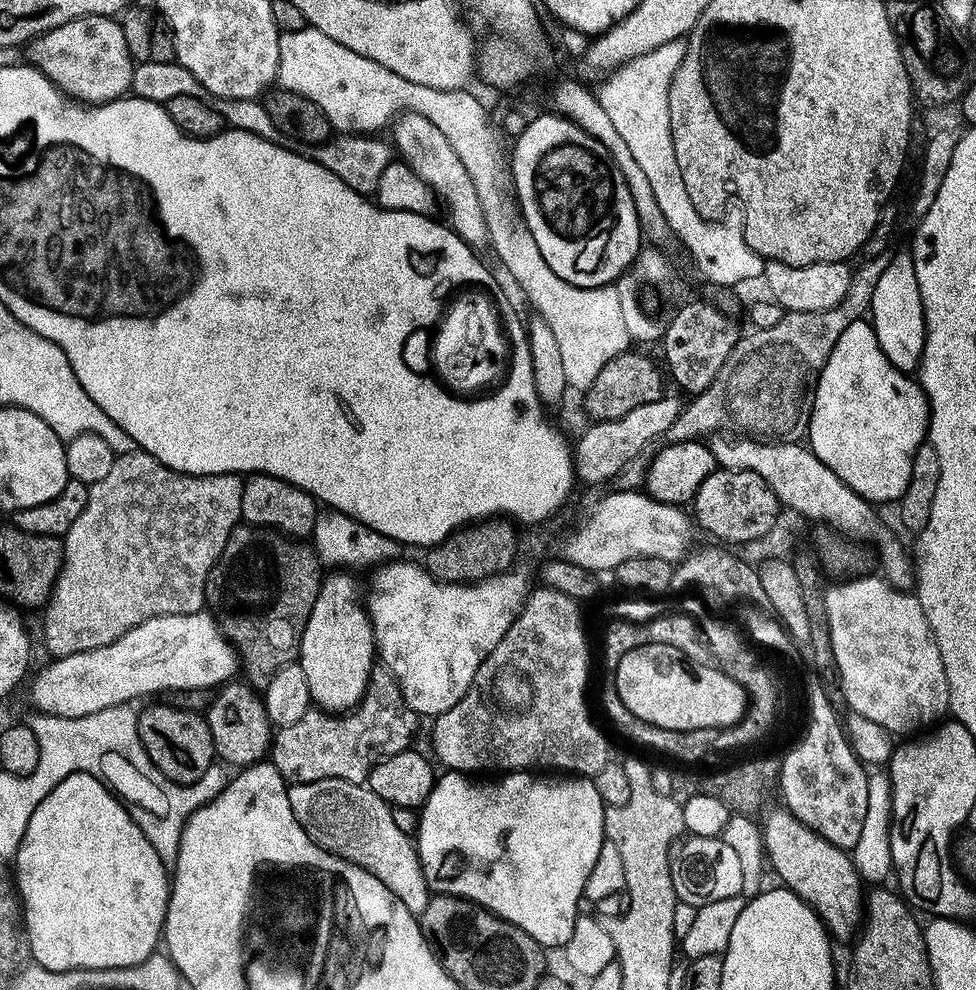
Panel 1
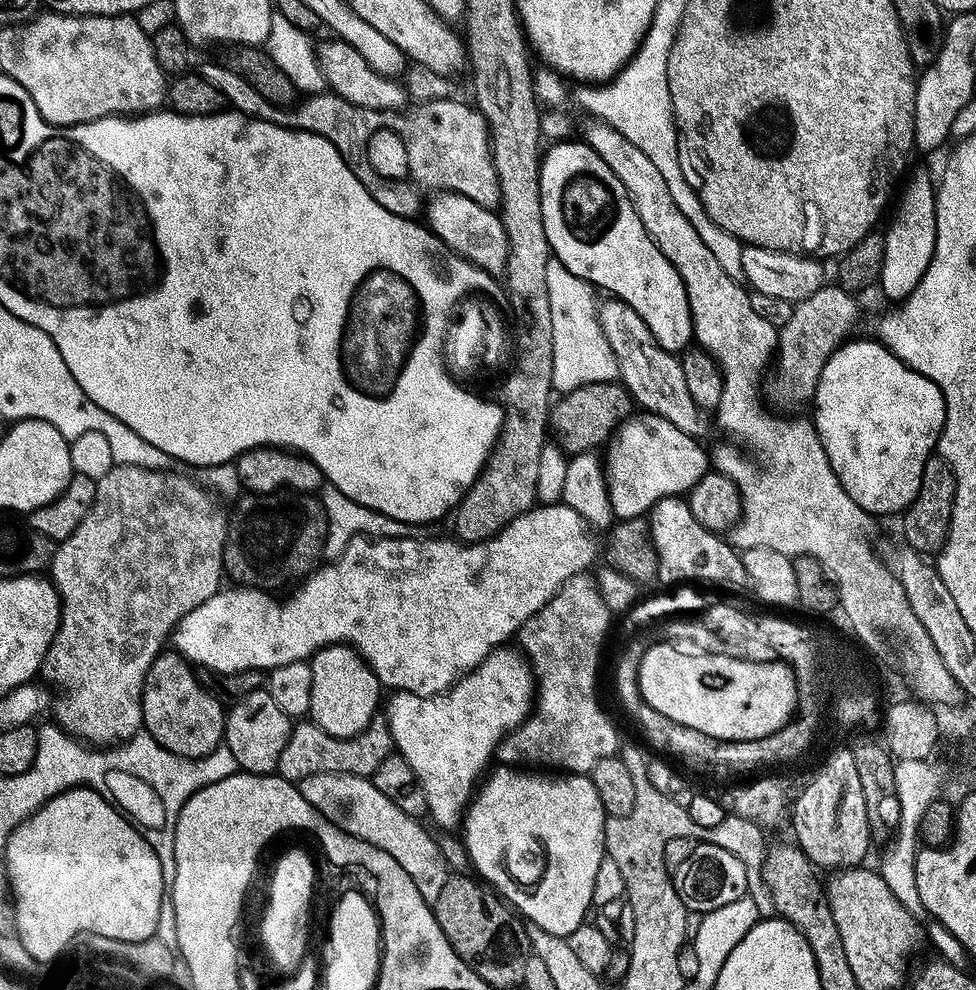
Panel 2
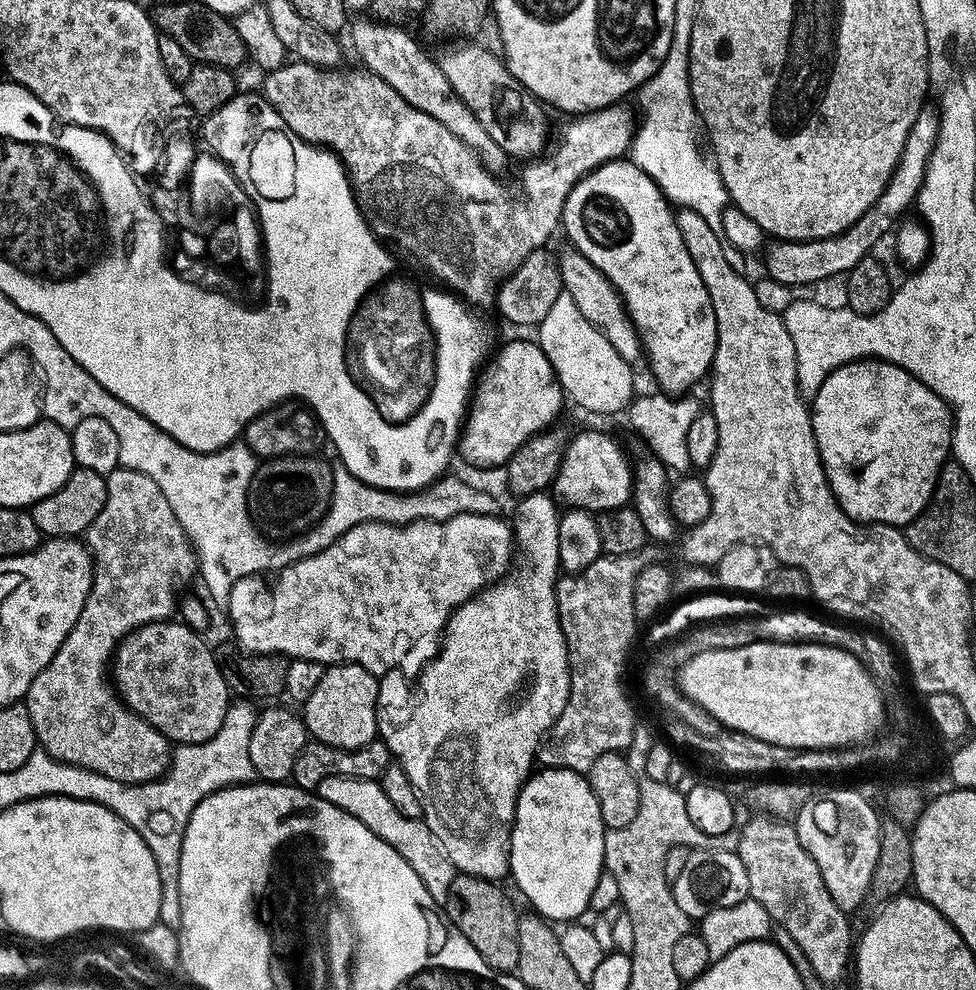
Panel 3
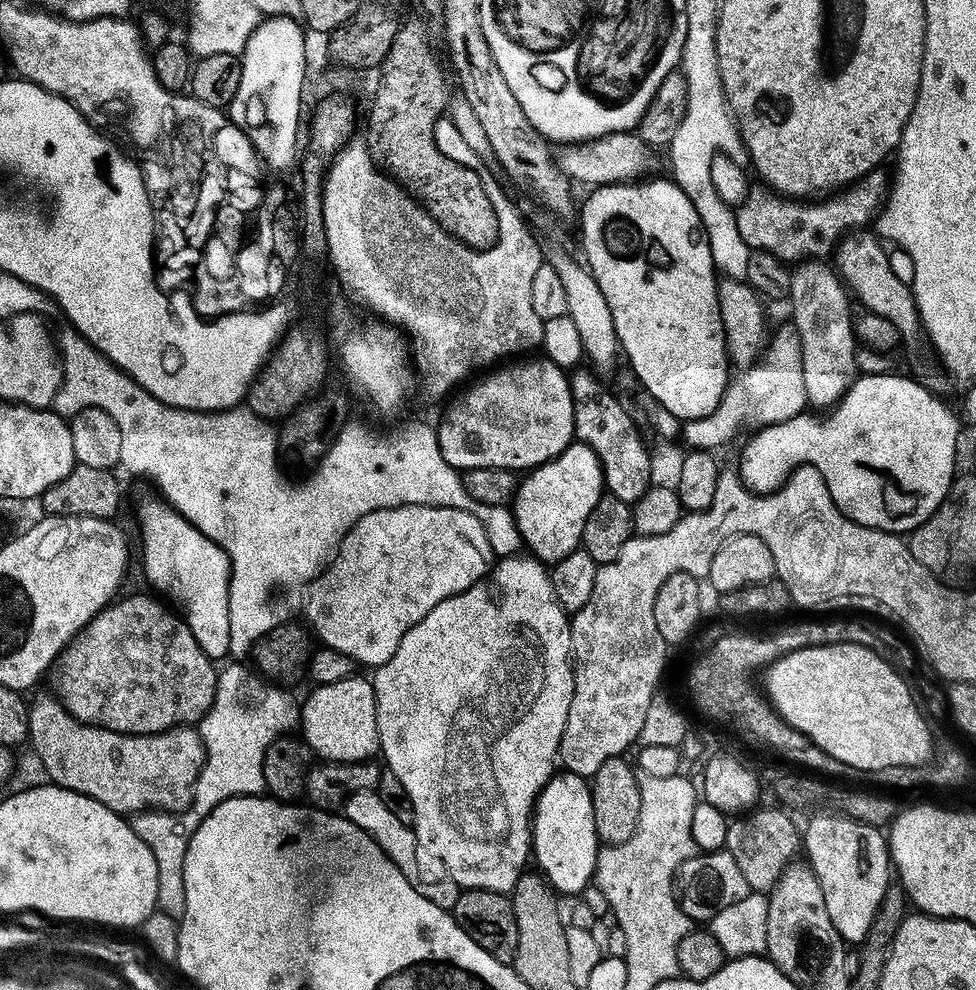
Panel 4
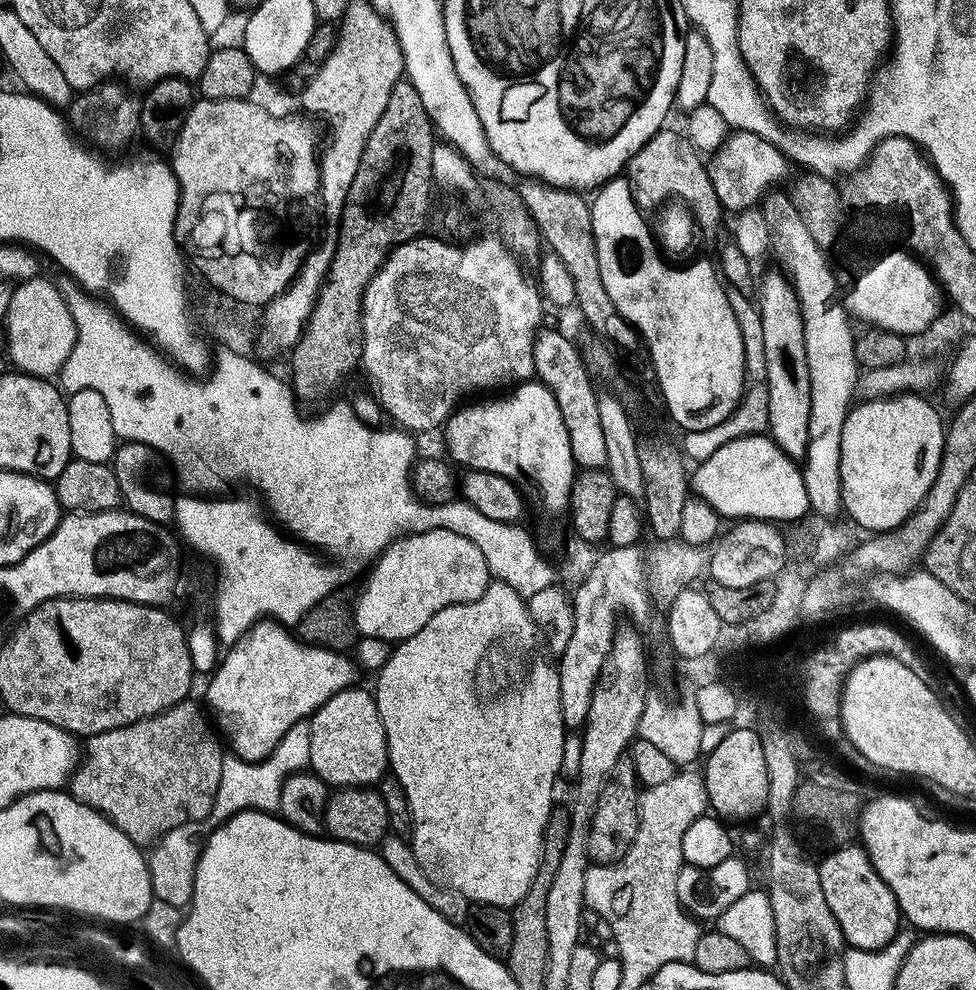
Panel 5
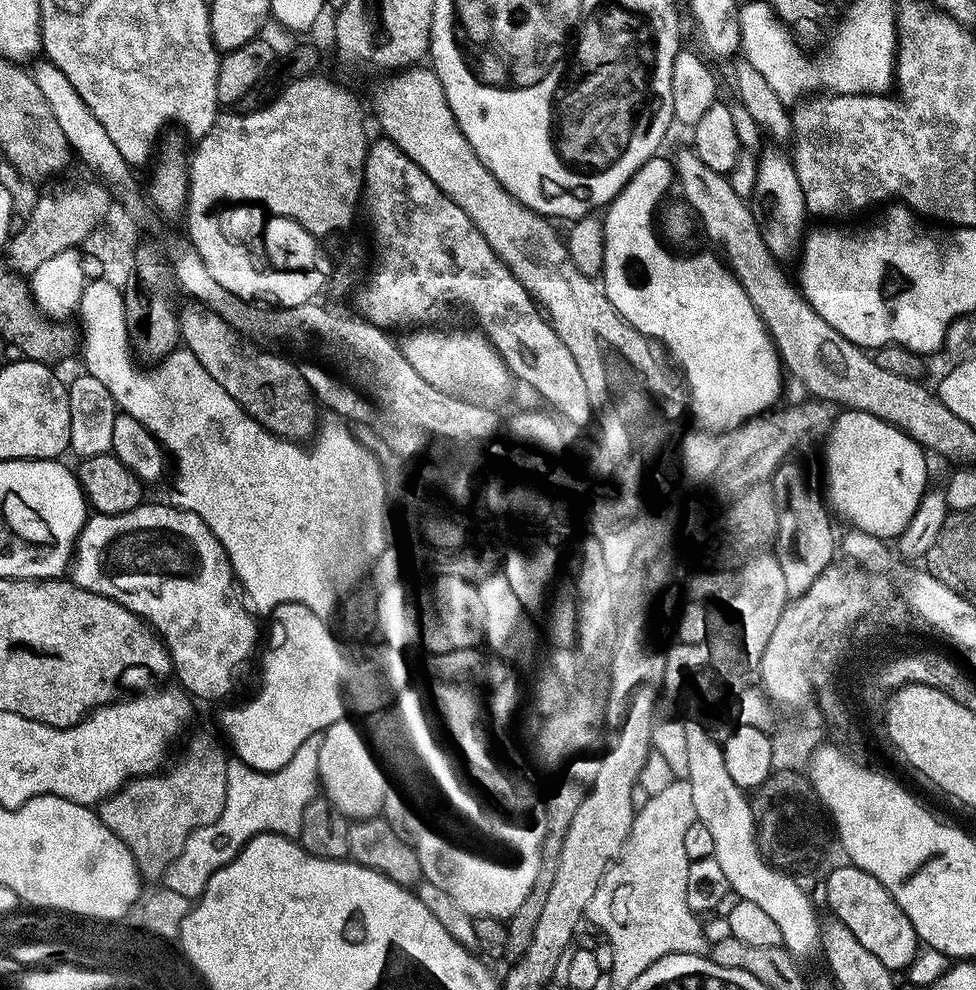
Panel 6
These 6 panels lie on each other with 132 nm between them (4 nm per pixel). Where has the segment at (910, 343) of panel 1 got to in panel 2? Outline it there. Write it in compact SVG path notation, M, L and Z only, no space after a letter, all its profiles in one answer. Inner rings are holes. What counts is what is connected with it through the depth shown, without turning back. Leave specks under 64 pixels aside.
M916 176L904 188L904 193L895 201L896 213L888 224L888 232L883 233L885 257L878 279L878 287L892 302L903 302L918 286L934 258L936 245L936 194L932 180L928 176Z

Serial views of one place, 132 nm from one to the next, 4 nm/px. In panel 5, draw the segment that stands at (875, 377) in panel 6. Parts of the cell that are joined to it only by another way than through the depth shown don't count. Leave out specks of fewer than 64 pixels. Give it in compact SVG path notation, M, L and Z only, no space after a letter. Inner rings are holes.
M668 131L656 132L654 138L650 138L650 142L646 142L642 150L638 150L638 154L634 154L628 162L626 179L632 185L636 205L642 210L656 210L675 198L692 213L701 229L718 227L722 207L718 194L714 192L714 182L710 182L705 157L696 151L683 131Z

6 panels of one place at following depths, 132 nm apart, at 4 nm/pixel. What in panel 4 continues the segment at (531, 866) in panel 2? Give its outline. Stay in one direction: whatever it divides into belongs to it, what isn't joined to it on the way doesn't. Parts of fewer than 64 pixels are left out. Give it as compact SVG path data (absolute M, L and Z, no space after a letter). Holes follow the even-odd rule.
M573 772L553 775L536 799L532 813L534 864L557 893L580 894L594 880L598 841L589 781Z

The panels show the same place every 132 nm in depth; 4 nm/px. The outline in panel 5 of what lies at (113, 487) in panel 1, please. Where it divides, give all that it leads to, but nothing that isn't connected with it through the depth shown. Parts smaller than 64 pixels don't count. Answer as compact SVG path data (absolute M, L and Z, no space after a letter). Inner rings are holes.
M189 698L175 704L158 718L139 720L125 728L87 737L86 751L66 785L75 800L100 812L138 846L151 846L170 830L212 816L226 752L224 748L220 749L221 737L214 731L205 709L194 700Z

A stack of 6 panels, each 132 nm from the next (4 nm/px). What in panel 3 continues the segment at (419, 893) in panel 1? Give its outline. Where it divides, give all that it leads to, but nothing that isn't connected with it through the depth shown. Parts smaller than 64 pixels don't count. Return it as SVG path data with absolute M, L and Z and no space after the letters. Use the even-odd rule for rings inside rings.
M331 776L322 780L318 795L326 802L330 802L330 806L338 806L338 810L354 814L354 818L358 818L358 822L362 822L366 830L374 830L374 834L378 834L382 842L394 846L394 850L398 850L398 854L402 854L402 858L410 862L414 874L422 878L422 886L426 886L430 898L434 898L436 904L443 906L446 894L450 894L450 882L454 882L458 873L454 862L450 862L442 842L438 842L438 838L423 819L406 818L406 814L401 814L391 804L390 798L386 798L382 786L375 780L363 780L353 776Z

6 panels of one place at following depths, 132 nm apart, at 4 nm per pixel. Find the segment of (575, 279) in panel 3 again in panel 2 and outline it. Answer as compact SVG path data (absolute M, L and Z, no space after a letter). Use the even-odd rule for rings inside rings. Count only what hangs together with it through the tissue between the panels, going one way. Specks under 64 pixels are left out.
M604 299L608 300L599 301L596 318L617 360L619 383L627 388L633 401L643 411L666 418L666 422L674 422L674 426L678 426L678 430L686 434L704 438L708 432L709 417L695 405L694 399L690 398L680 360L673 353L658 346L654 334L650 334L650 326L642 322L638 310L634 310L622 300Z

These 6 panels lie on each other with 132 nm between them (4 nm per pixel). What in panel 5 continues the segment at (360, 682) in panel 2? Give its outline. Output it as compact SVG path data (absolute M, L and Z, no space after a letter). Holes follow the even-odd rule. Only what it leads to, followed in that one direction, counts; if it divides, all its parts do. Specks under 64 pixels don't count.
M353 686L334 694L308 720L310 726L310 762L308 768L333 789L363 788L379 785L380 779L389 771L388 743L382 718L378 714L376 697L360 686Z

